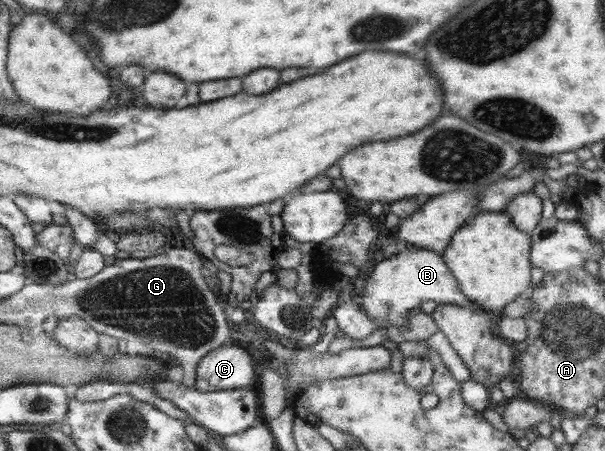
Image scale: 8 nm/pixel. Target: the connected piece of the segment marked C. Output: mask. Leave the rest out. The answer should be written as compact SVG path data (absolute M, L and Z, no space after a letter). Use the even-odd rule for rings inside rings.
M223 345L209 351L194 372L196 389L215 392L246 388L246 385L257 382L259 368L256 359L242 347Z

